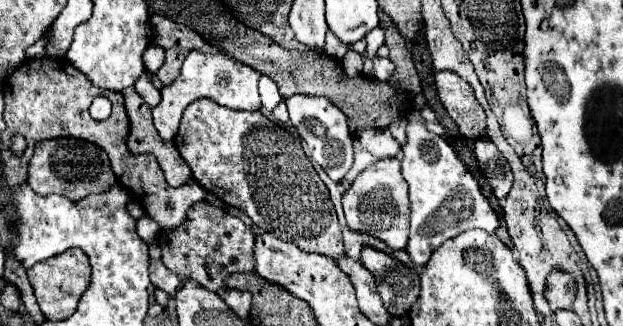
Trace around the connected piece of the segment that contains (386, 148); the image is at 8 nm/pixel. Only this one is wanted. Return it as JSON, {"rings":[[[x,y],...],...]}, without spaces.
{"rings":[[[389,128],[363,130],[359,136],[355,136],[353,148],[355,148],[355,164],[349,170],[349,178],[355,178],[359,172],[363,172],[363,168],[369,168],[371,164],[375,164],[375,160],[401,156],[401,146],[391,136]]]}

